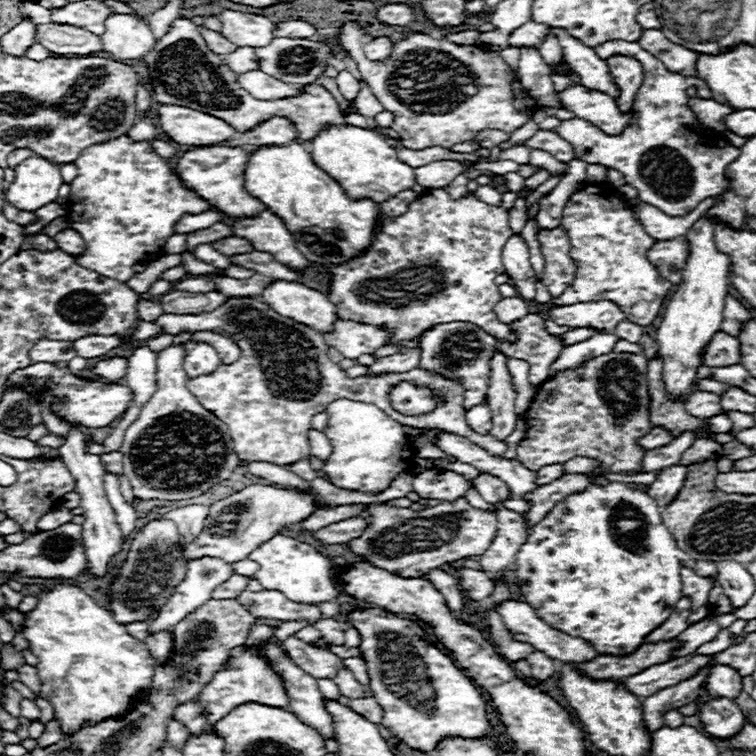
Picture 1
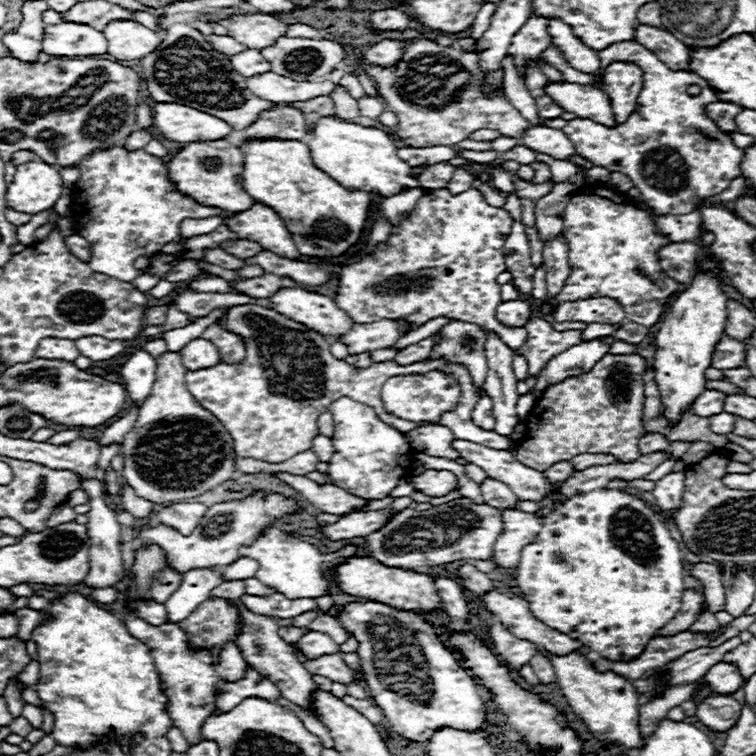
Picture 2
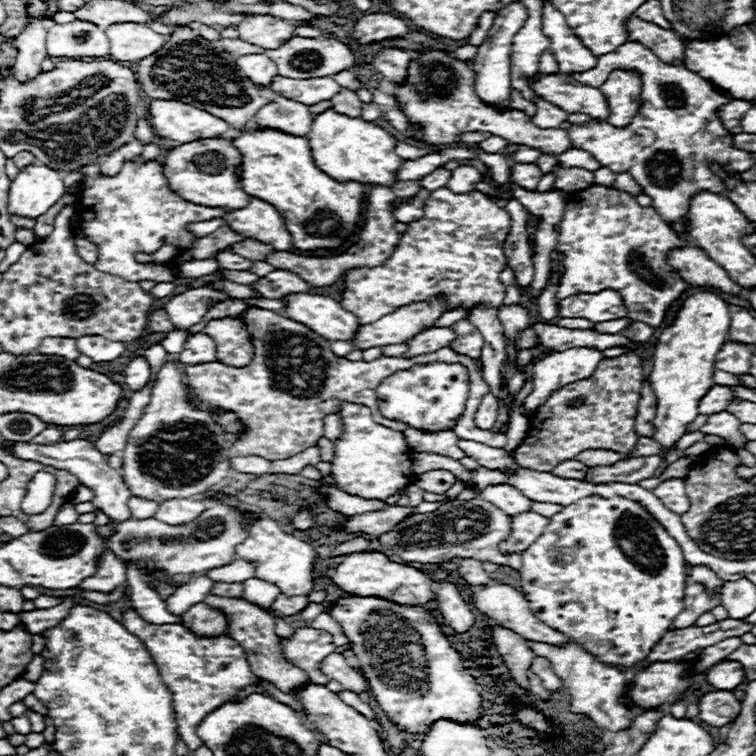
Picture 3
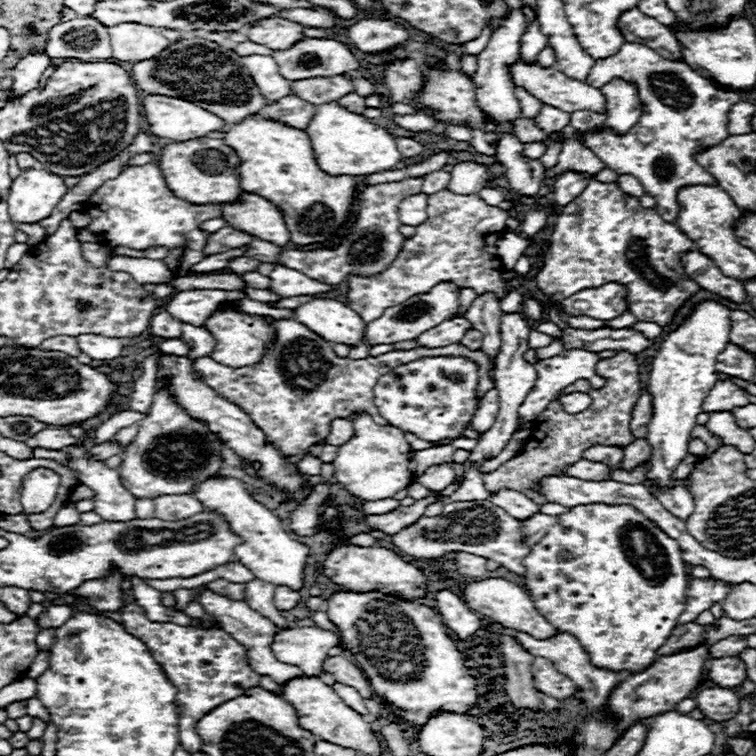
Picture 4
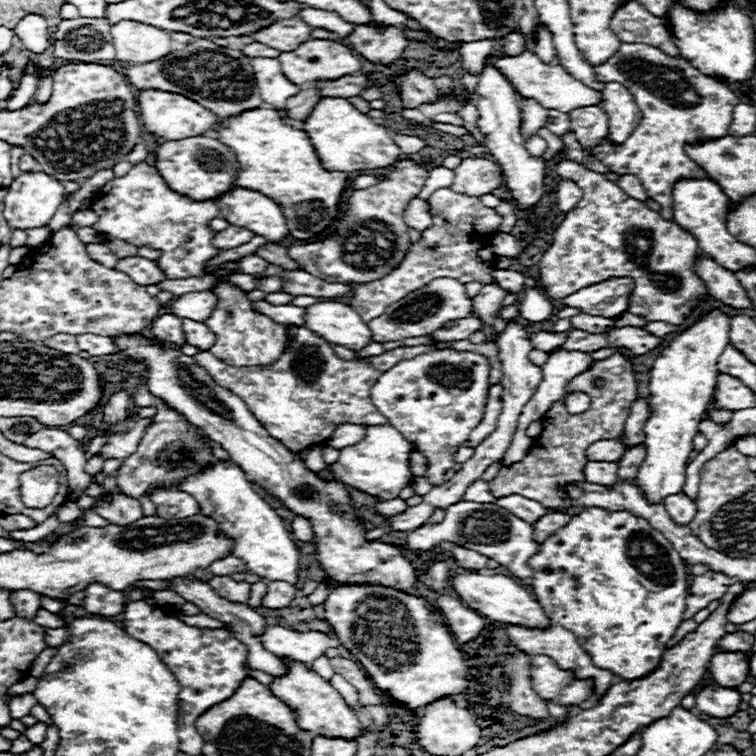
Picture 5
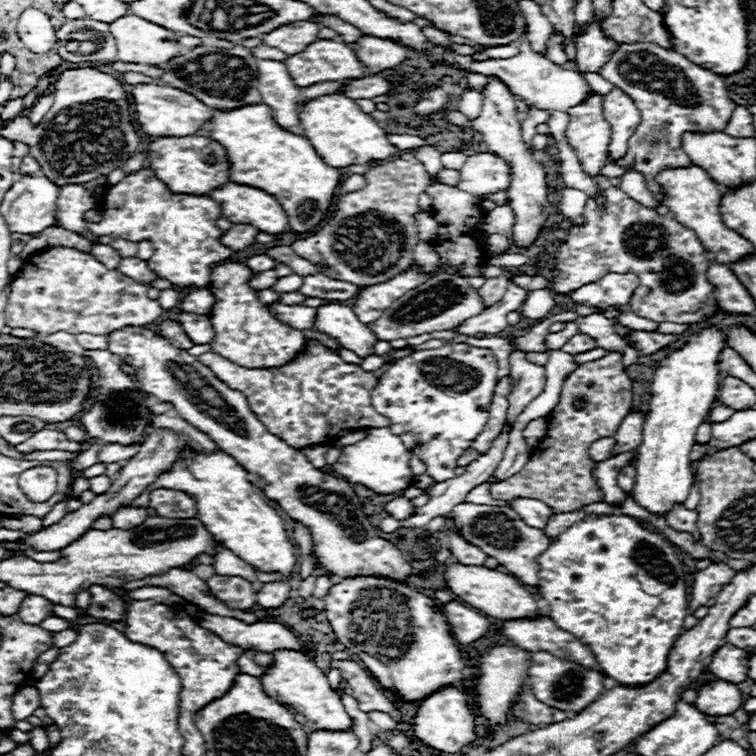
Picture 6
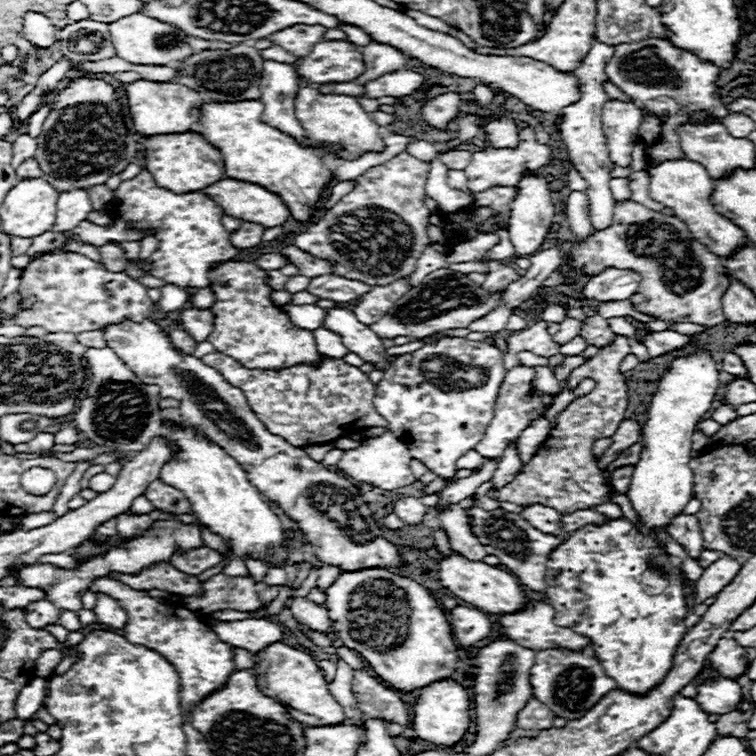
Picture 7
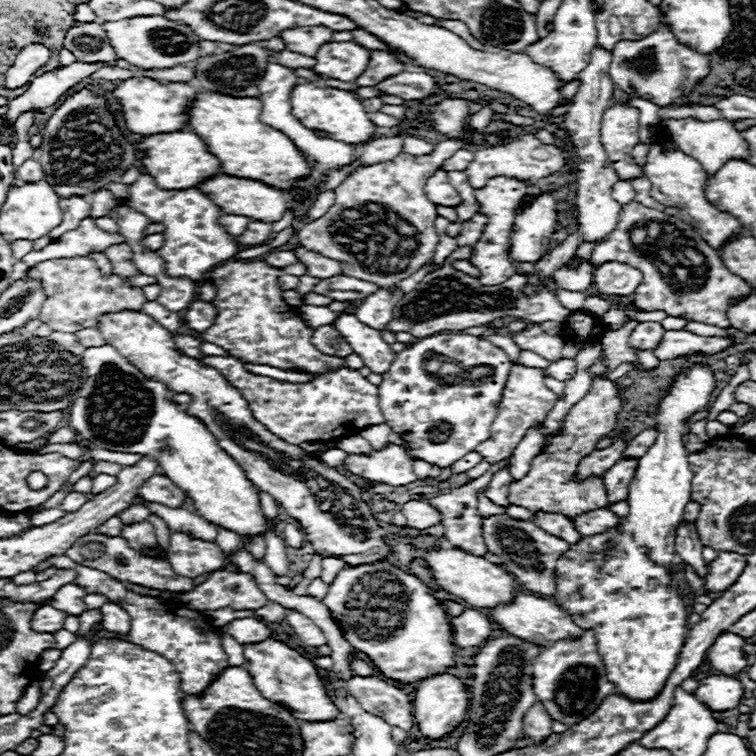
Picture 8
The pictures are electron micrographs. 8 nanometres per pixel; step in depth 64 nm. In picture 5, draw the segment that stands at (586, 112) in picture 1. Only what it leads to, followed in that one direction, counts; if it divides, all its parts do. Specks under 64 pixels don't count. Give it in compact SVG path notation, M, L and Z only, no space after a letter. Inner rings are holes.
M524 48L522 54L512 56L512 58L500 58L496 62L492 62L494 68L500 70L500 74L514 86L514 90L524 96L524 98L534 98L536 102L540 102L540 106L544 108L552 108L552 110L560 110L560 112L570 112L574 108L580 106L592 106L592 104L600 104L602 102L602 94L596 92L594 88L588 88L586 84L582 84L580 80L572 78L562 66L558 64L544 64L532 50Z

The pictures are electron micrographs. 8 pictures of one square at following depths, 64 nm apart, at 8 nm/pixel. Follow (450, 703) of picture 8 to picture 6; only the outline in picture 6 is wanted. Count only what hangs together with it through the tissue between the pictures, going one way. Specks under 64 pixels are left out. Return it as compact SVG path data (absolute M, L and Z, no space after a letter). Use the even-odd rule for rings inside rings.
M444 686L440 690L432 692L430 698L426 696L420 702L416 718L414 718L414 732L424 744L428 744L436 750L442 750L442 752L458 752L462 746L474 742L474 738L476 738L474 718L468 710L466 694L456 686Z

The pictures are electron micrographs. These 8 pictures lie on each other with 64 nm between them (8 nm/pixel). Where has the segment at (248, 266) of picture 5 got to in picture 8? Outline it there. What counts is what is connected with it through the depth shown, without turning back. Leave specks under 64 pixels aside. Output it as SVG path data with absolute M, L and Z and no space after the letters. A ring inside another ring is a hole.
M282 250L282 252L268 254L266 262L272 264L272 266L278 266L278 268L284 268L284 266L290 266L290 264L298 262L298 256L296 256L294 250Z

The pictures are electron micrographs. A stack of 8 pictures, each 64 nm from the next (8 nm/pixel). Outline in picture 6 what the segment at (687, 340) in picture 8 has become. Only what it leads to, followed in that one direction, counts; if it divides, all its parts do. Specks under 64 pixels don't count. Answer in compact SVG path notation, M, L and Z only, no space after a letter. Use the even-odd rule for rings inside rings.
M634 330L630 336L636 344L636 350L640 354L654 354L662 348L666 348L668 344L676 342L678 336L676 334L660 334L660 332L638 332Z

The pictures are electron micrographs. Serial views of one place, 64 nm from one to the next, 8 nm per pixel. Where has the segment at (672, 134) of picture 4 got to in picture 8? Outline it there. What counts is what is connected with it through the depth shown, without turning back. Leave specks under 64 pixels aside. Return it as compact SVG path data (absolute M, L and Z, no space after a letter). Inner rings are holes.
M660 10L660 26L656 32L640 40L622 40L612 50L610 78L616 84L616 88L624 92L636 92L658 106L668 106L672 104L672 100L680 100L708 72L710 72L708 58L678 42L662 10Z

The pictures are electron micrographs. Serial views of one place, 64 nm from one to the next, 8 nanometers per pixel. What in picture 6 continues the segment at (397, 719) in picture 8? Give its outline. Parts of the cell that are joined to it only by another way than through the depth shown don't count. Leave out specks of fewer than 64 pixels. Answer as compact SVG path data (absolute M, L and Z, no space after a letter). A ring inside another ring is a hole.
M338 660L334 662L334 668L342 672L342 676L350 682L354 690L354 698L358 700L358 706L362 712L386 712L396 722L402 720L400 710L394 706L396 696L390 690L384 690L376 678L372 678L358 662L354 660Z

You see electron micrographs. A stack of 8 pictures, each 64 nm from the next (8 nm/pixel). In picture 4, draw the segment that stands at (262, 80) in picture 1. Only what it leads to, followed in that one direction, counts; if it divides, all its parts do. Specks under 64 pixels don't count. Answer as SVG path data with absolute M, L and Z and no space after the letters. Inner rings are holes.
M332 76L332 78L308 78L300 82L292 82L292 94L312 102L312 104L324 104L330 100L338 100L346 94L354 92L352 80L344 76Z

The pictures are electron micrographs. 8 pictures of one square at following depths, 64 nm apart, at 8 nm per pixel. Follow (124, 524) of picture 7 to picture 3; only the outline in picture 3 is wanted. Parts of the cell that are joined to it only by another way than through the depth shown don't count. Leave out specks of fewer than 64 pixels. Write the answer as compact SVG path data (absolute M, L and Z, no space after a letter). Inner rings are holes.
M70 440L70 442L62 442L58 446L40 446L40 444L30 444L30 442L18 442L14 454L16 458L24 458L24 460L36 460L36 462L44 462L48 466L54 468L62 468L68 470L72 474L76 474L76 478L80 480L82 486L88 486L96 496L92 500L92 504L98 510L104 510L104 514L112 520L128 520L132 518L132 512L128 508L128 500L130 500L130 490L124 484L122 476L118 474L118 470L110 468L106 464L106 458L100 456L100 452L96 452L94 444L88 440Z

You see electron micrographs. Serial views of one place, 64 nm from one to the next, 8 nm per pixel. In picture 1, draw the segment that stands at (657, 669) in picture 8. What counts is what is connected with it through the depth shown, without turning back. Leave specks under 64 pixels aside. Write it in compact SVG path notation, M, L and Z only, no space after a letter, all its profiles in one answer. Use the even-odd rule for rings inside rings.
M610 482L606 486L592 484L584 492L572 494L566 500L558 502L554 506L554 510L534 526L528 542L524 546L520 546L514 570L516 570L518 586L524 594L524 602L532 602L532 608L536 610L536 614L540 614L540 618L544 618L544 622L548 622L550 626L556 626L556 630L564 630L566 634L576 634L576 638L584 638L586 642L592 642L592 646L596 646L598 654L628 656L644 644L644 638L652 630L656 630L656 626L664 624L664 620L670 618L670 614L676 608L676 602L682 598L682 576L680 576L682 562L680 562L678 554L682 554L682 552L676 546L676 538L672 536L672 532L664 526L664 522L660 518L660 506L656 504L656 500L652 500L646 492L626 488L622 482Z

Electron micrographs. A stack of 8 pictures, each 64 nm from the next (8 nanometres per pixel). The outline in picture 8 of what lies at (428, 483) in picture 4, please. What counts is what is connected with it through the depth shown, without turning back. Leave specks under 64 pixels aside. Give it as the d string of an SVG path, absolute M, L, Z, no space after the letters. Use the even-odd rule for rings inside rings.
M460 332L420 338L418 342L412 344L412 348L406 348L396 354L396 360L392 362L390 370L382 376L382 382L378 386L380 408L384 412L386 424L408 442L416 458L442 468L450 466L468 452L472 452L480 442L484 442L490 436L490 424L498 414L498 404L502 400L510 368L512 368L510 356L486 338ZM428 362L432 362L436 370L428 372L426 370Z

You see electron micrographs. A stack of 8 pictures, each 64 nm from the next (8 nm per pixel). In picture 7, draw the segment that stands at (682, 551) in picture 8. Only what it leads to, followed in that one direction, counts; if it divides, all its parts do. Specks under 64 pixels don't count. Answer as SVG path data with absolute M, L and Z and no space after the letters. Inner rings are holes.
M680 514L678 518L674 518L672 526L668 526L668 532L684 548L684 552L690 558L700 560L700 554L702 554L704 546L702 546L702 534L700 534L696 516Z

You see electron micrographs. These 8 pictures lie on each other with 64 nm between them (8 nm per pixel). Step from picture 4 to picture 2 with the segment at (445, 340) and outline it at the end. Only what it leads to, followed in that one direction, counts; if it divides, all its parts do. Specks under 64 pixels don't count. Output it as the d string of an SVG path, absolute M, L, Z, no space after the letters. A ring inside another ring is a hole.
M432 334L424 340L420 340L418 344L412 344L408 348L404 348L402 352L398 352L398 356L394 358L396 362L400 364L408 364L408 362L418 362L418 360L424 360L426 356L430 356L430 352L434 350L434 346L438 346L442 340L442 334Z

